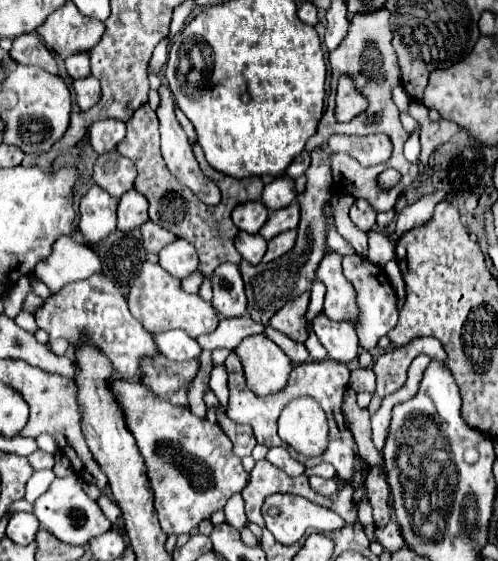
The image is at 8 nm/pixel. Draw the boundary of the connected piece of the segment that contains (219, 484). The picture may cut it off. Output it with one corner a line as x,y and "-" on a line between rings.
118,380
114,392
144,456
148,478
154,486
154,506
160,516
160,526
168,536
188,534
200,520
222,510
228,498
244,488
240,458
232,452
232,442
218,424
200,420
190,410
160,400
140,382

